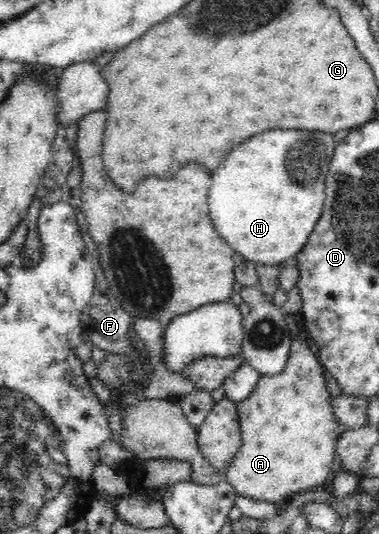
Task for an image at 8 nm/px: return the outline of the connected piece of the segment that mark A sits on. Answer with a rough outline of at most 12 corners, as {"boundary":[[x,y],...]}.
{"boundary":[[307,337],[236,405],[225,468],[273,503],[331,480],[343,428]]}

